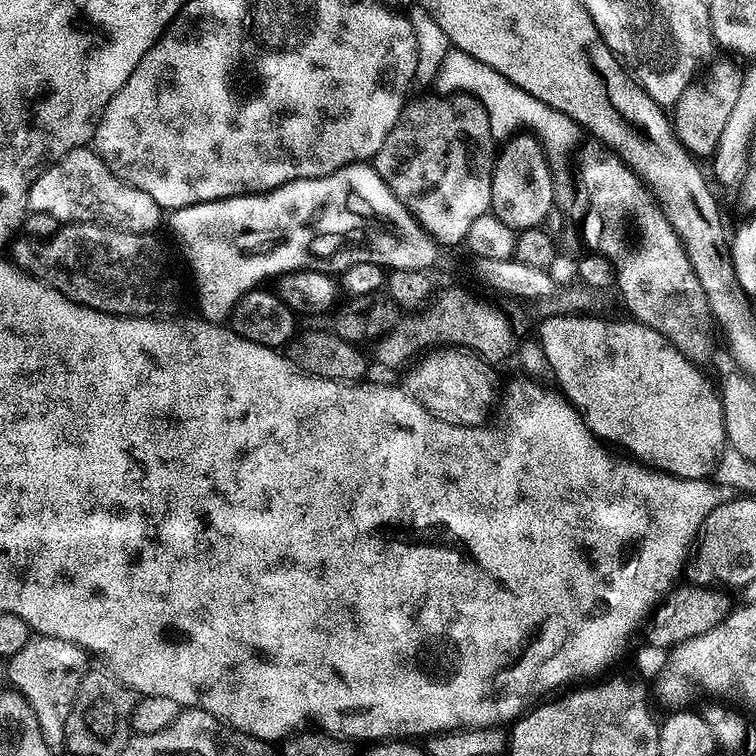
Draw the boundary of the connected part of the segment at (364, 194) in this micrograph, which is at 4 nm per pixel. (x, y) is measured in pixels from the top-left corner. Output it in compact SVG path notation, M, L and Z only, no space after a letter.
M371 163L351 164L346 168L340 168L334 174L329 176L319 176L319 178L310 178L309 180L295 180L289 184L284 184L280 188L275 188L273 192L255 192L253 196L231 196L225 200L211 200L202 202L194 206L177 208L167 217L166 224L172 227L174 235L180 239L180 244L184 247L184 256L188 259L188 264L192 267L192 276L196 279L196 296L200 299L199 315L210 324L223 325L231 317L236 304L248 292L255 292L261 287L263 280L269 282L275 281L287 272L326 272L329 274L342 274L350 266L358 262L374 262L380 268L385 270L392 269L392 256L384 256L384 208L400 208L400 216L405 216L408 211L402 202L382 182L382 178L376 173L375 167Z

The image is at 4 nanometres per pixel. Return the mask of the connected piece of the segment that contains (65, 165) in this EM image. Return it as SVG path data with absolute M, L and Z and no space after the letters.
M88 146L70 150L70 154L48 165L34 186L30 186L26 208L28 212L50 214L50 218L60 221L61 225L101 224L103 228L152 234L162 224L162 209L154 198L119 180L99 154Z

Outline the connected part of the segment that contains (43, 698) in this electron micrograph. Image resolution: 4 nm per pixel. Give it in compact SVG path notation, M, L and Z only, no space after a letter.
M33 635L18 650L18 654L7 657L8 680L13 689L24 696L38 718L42 734L50 742L56 742L64 735L66 718L83 676L89 671L89 657L76 644L60 640L57 636Z

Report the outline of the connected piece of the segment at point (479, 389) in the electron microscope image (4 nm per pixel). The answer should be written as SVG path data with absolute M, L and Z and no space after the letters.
M444 346L429 351L406 383L407 391L431 416L437 416L442 422L463 428L481 427L496 400L492 372L483 363L487 364L479 355L460 346Z

